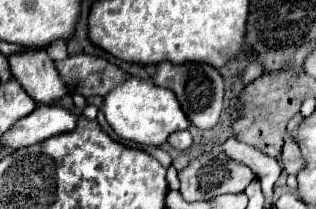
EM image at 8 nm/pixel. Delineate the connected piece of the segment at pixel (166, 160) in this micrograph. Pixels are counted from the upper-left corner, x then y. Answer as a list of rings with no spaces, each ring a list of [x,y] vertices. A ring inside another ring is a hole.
[[[138,146],[145,150],[147,153],[150,153],[154,158],[156,158],[164,168],[168,168],[172,164],[172,158],[170,155],[164,151],[162,148],[154,146]]]

